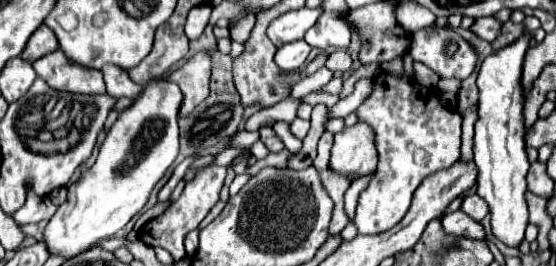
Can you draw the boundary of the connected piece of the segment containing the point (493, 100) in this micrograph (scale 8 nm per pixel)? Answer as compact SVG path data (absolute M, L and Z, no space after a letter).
M526 17L524 19L526 35L518 39L518 43L512 43L510 47L504 47L502 51L496 51L488 55L480 67L478 75L478 89L480 89L480 103L478 103L478 121L476 121L476 133L474 133L474 163L478 165L478 189L476 193L488 203L490 207L490 217L492 217L492 233L496 239L500 239L508 247L520 247L524 241L524 231L528 227L528 205L526 205L526 173L528 173L528 157L524 149L524 123L522 123L522 107L524 107L524 97L522 97L522 87L520 87L520 77L522 77L522 59L528 51L530 43L530 31L540 27L540 21L536 17Z

